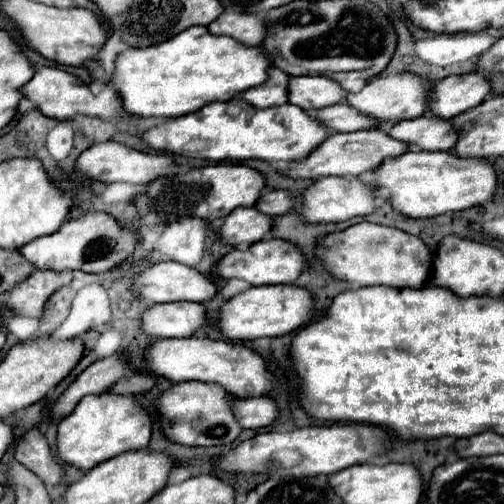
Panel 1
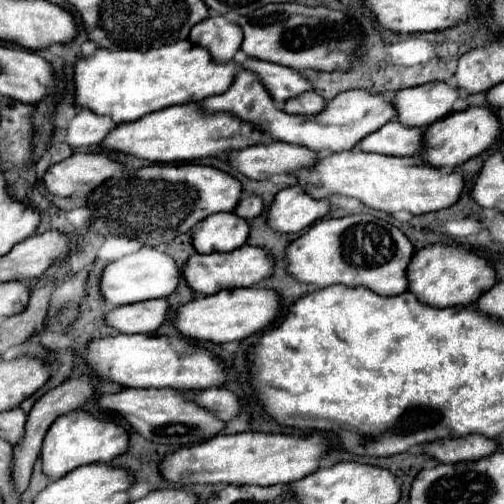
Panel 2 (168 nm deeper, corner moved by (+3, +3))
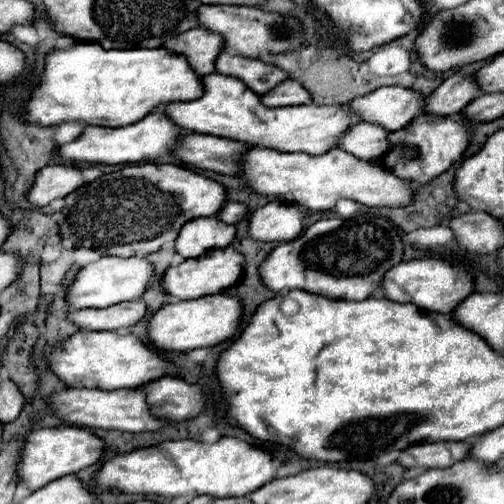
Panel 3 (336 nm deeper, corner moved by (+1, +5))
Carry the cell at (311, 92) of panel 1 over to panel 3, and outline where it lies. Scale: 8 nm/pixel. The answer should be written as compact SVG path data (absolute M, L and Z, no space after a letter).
M223 52L217 58L215 68L219 74L227 74L227 76L245 80L245 84L259 96L271 92L273 88L277 88L281 82L285 82L289 78L287 72L283 72L281 68L277 68L273 64L267 64L267 62L255 60L255 58L233 56L227 52Z

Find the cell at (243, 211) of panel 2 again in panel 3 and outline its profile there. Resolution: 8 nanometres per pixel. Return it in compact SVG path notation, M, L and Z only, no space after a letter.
M227 202L217 216L221 216L221 220L227 222L227 224L237 224L247 216L247 210L249 208L241 202Z

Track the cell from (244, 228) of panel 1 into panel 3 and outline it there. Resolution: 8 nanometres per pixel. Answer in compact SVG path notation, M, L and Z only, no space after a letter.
M217 216L195 218L181 228L175 248L177 254L181 254L183 258L197 258L207 250L227 248L233 242L235 234L237 234L235 226L225 224Z

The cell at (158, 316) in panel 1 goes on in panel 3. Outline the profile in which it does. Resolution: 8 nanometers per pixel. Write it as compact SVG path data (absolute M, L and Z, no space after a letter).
M143 300L119 302L109 308L87 308L87 310L73 310L69 314L71 322L85 330L121 330L131 328L147 314L147 304Z

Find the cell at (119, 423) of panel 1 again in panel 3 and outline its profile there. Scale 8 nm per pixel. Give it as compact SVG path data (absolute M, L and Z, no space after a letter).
M71 424L37 428L25 436L23 464L19 464L17 474L29 490L39 490L49 482L53 482L55 478L61 478L65 474L77 474L79 470L99 462L103 456L103 448L105 448L105 442L99 436L91 434L89 428L71 426Z

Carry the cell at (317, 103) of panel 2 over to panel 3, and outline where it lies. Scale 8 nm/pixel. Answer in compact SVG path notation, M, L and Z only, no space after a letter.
M285 80L283 84L279 84L279 88L275 88L275 92L269 92L267 96L261 98L263 104L267 106L299 106L299 104L309 104L311 96L307 94L307 90L295 82L295 80Z

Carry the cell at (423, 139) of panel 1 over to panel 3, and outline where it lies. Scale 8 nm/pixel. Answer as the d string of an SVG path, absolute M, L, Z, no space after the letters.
M359 122L343 136L343 142L339 142L339 148L345 148L349 154L361 158L361 160L379 160L383 152L389 148L387 140L389 132L379 124Z

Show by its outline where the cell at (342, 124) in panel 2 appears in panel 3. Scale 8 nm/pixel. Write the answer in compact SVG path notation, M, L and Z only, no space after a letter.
M211 74L203 76L205 94L193 102L171 102L163 106L163 112L171 116L175 124L185 130L199 132L199 134L213 134L221 138L231 138L239 142L255 142L261 148L273 148L279 152L307 152L319 156L339 144L345 132L359 122L359 118L347 108L339 104L329 106L287 106L269 108L261 102L247 84L235 76L225 74Z

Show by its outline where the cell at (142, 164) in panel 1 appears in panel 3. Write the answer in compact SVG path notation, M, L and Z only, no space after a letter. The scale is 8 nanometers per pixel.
M49 164L41 172L37 172L35 184L29 190L27 198L33 206L47 206L55 198L65 198L83 186L83 172L77 166L67 164Z

